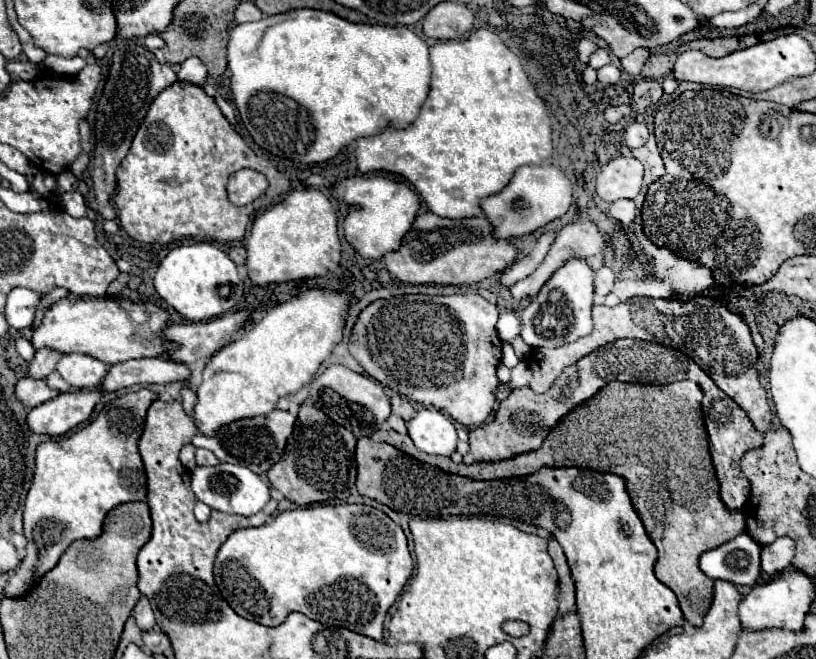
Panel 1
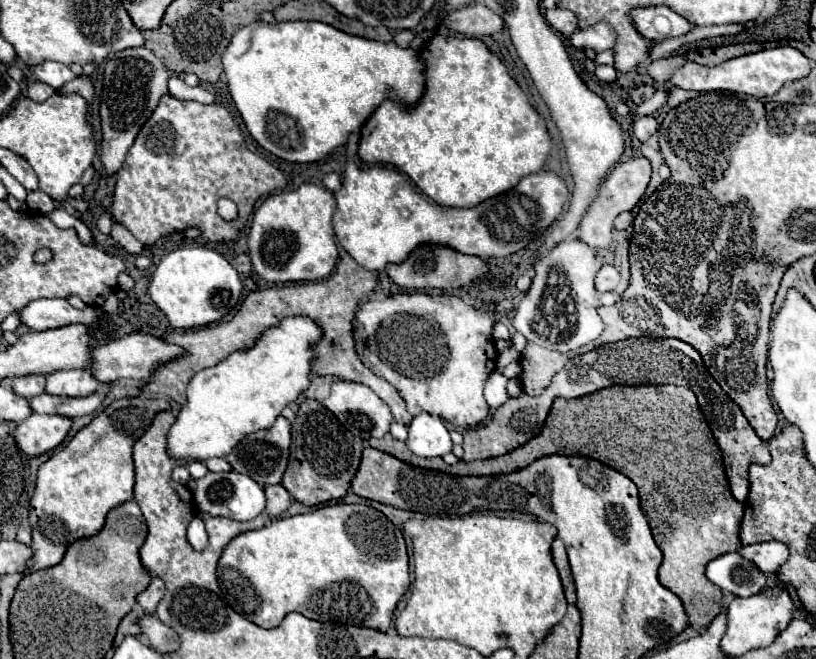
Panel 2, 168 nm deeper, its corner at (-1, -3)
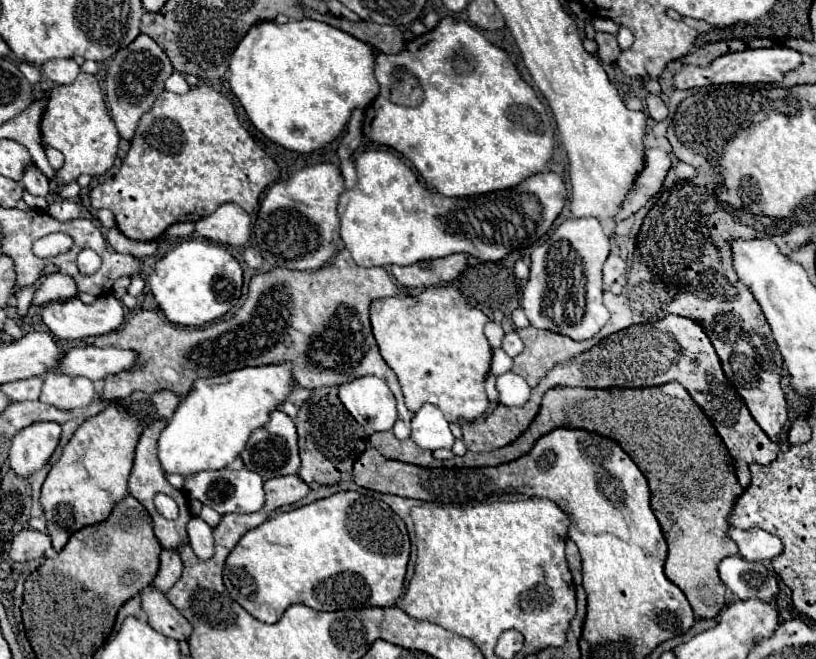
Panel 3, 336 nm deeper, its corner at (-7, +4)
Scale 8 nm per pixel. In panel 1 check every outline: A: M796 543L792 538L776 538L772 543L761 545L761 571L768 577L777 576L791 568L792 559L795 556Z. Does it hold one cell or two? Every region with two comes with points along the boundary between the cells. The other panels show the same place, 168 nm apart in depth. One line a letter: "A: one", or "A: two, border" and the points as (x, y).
A: one

